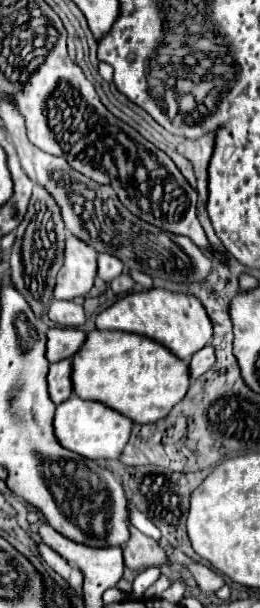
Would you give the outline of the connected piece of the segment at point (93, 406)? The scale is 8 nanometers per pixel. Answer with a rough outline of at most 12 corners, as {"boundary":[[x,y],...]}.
{"boundary":[[71,394],[57,406],[59,444],[117,460],[133,422]]}

